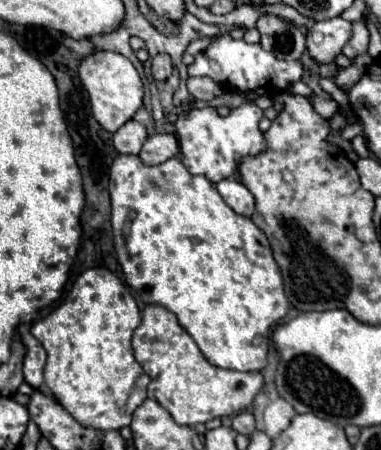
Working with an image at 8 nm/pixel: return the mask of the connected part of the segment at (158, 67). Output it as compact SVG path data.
M159 54L151 62L153 62L153 78L155 80L167 80L171 76L173 64L171 64L171 58L167 54Z

